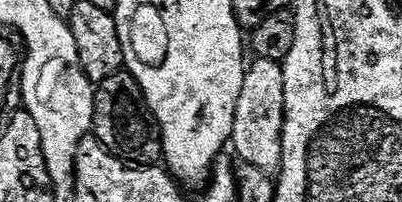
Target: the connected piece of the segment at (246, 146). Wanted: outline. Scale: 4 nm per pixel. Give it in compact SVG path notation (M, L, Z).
M255 58L246 67L241 96L237 100L235 123L231 133L233 150L240 154L248 166L271 172L276 169L283 155L283 117L285 116L285 80L280 63Z

